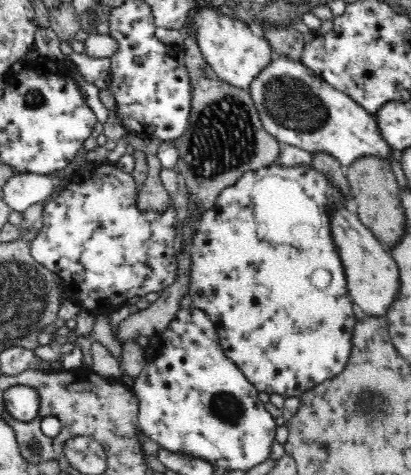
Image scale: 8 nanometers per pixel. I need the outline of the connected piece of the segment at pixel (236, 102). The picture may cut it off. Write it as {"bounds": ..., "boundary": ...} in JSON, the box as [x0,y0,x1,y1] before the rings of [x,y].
{"bounds":[176,35,280,211],"boundary":[[[192,35],[184,37],[182,48],[185,54],[185,65],[193,84],[193,91],[191,93],[189,123],[185,133],[179,137],[180,146],[178,147],[179,157],[176,171],[181,176],[183,186],[197,196],[199,202],[193,205],[200,204],[200,209],[203,211],[215,203],[222,189],[233,185],[245,172],[275,164],[279,159],[280,151],[277,144],[278,139],[267,133],[247,89],[239,89],[221,81],[203,59]]]}

